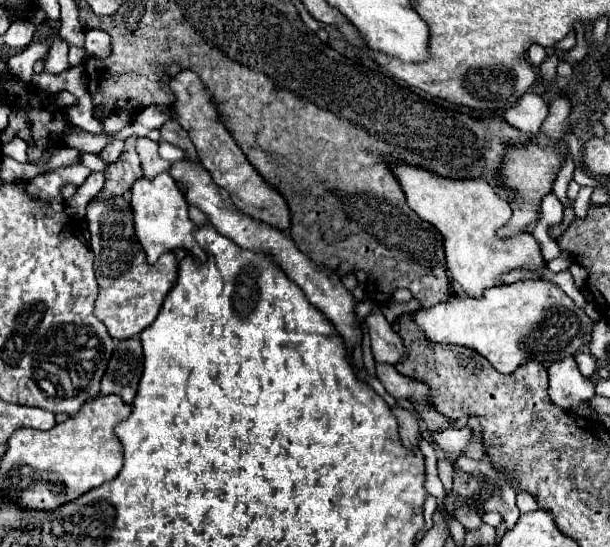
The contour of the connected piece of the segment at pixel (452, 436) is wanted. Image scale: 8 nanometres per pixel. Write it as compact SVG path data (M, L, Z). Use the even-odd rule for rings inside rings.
M450 427L450 429L446 429L446 431L432 433L432 439L440 445L442 453L444 453L450 461L454 461L454 459L458 459L458 457L464 455L464 447L468 445L470 437L472 437L472 431L470 431L468 427L464 427L464 429L454 429L454 427Z

